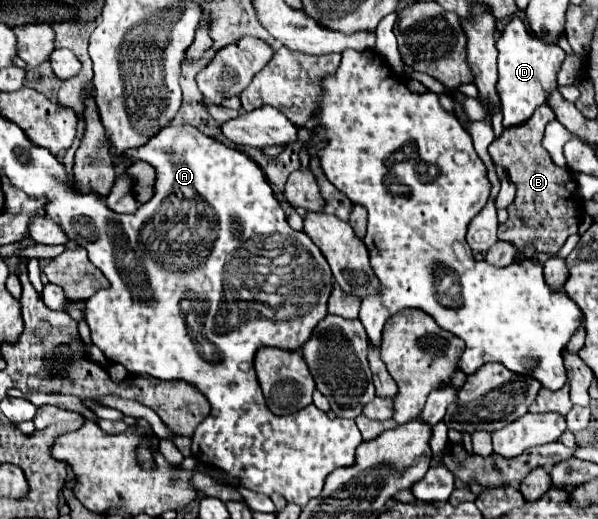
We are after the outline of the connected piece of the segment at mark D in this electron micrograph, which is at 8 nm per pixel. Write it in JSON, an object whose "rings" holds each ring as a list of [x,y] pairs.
{"rings":[[[511,17],[505,23],[501,35],[497,35],[497,51],[499,51],[499,83],[497,89],[501,93],[501,113],[503,127],[517,127],[525,123],[533,111],[545,103],[549,91],[557,85],[555,77],[566,57],[559,45],[545,45],[539,37],[529,33],[527,25],[519,17]]]}

